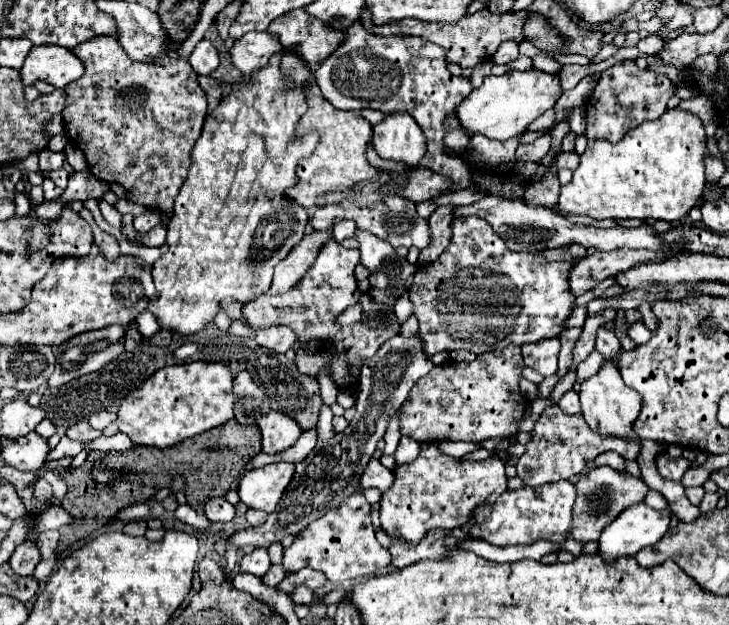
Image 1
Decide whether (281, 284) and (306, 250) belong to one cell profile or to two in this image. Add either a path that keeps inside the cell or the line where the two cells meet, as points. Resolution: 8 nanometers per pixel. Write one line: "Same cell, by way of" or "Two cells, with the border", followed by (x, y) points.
Same cell, by way of (296, 267)

